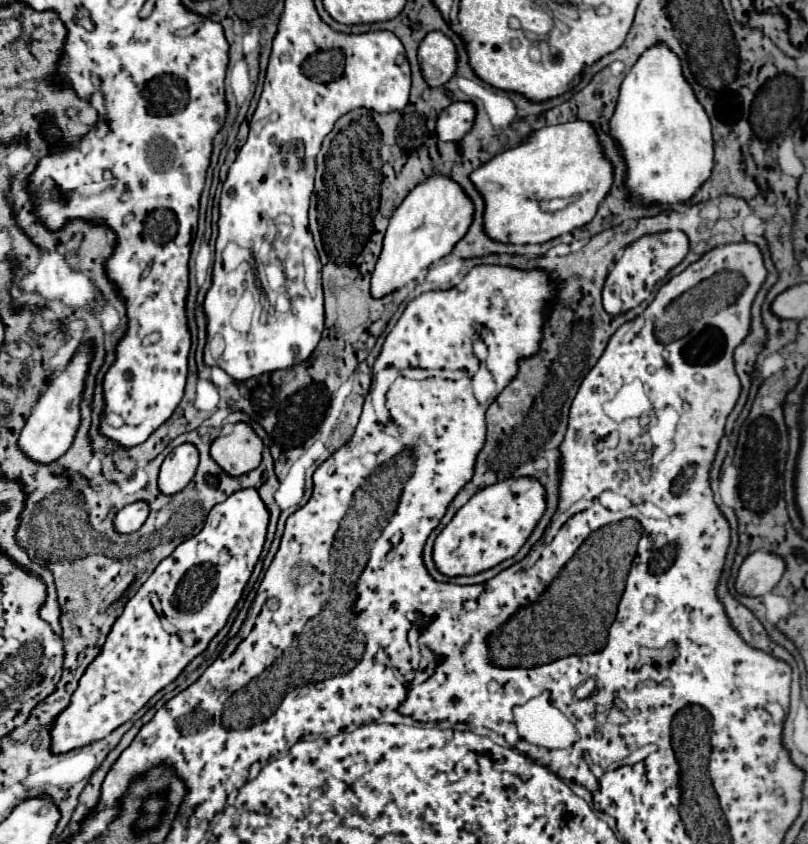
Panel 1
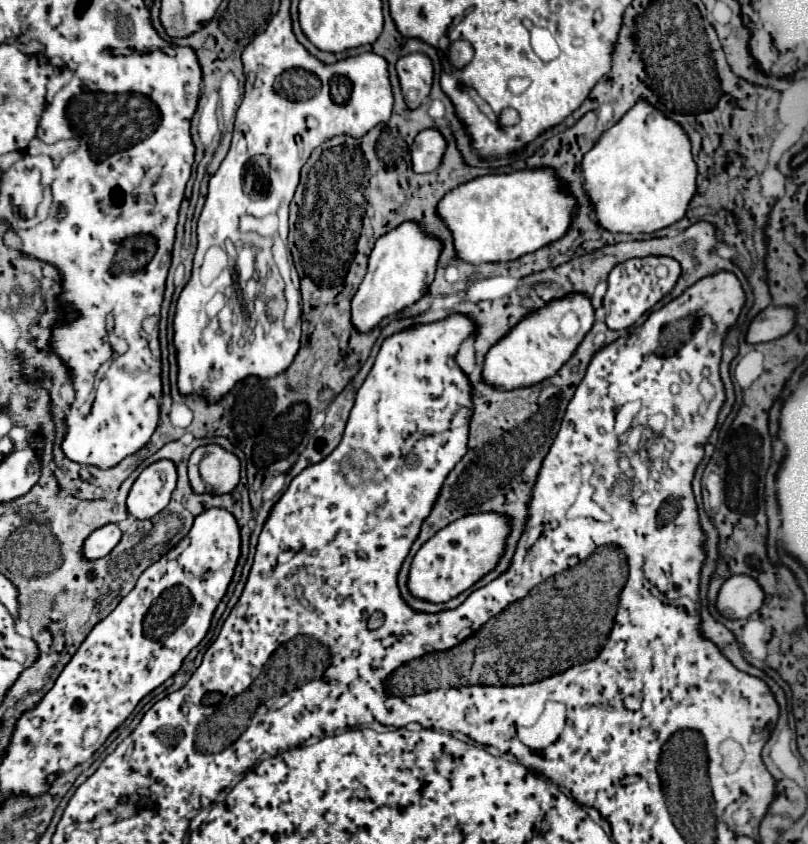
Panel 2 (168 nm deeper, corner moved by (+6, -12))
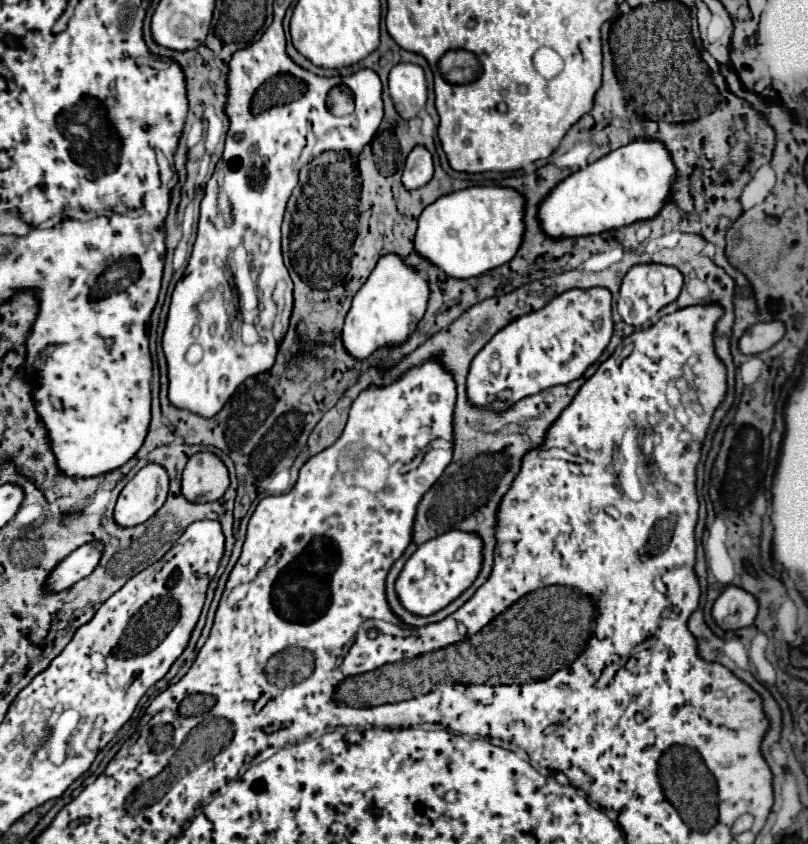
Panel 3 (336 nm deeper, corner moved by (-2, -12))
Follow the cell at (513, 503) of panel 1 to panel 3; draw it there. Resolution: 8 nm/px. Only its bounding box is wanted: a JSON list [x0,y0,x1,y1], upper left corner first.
[395,532,483,616]

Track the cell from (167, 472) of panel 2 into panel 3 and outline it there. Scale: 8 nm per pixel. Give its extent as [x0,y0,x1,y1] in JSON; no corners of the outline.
[113,464,169,528]

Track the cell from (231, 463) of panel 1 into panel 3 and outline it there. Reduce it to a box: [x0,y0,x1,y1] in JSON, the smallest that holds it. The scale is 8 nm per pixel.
[181,452,227,504]

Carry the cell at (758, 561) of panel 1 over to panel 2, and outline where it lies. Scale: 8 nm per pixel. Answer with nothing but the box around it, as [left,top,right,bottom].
[717,574,765,618]

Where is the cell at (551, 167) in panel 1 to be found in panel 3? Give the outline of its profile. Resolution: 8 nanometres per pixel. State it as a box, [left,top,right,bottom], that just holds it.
[413,186,525,280]

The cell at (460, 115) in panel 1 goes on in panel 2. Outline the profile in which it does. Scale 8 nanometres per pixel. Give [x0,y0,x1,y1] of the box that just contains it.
[411,128,447,172]

